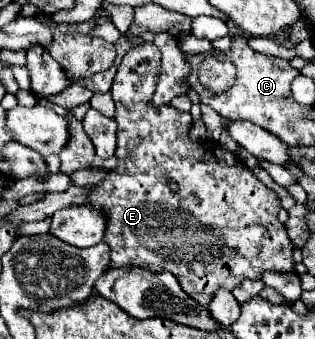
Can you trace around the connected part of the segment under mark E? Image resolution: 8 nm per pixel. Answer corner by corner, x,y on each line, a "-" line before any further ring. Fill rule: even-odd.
142,44
128,50
120,62
112,84
112,98
116,102
114,120
118,124
118,166
96,184
96,194
92,194
86,204
96,210
104,210
104,216
108,216
104,242
110,246
112,268
138,266
152,272
168,270
176,276
186,294
190,294
200,306
208,306
218,288
232,290
242,280
260,280
266,270
294,270
292,242
284,226
278,222
282,206
274,190
264,186
234,154
224,152
214,142
190,140
190,114
172,106
148,106
156,88
160,66
160,50
154,44
-
170,180
178,184
176,192
168,188

